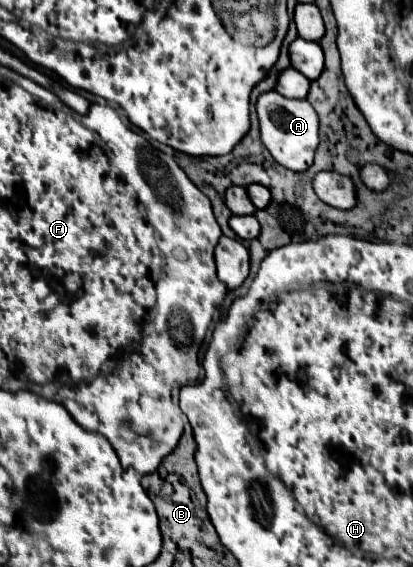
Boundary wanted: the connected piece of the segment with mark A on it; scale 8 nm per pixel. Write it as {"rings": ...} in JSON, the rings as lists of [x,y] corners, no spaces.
{"rings":[[[269,91],[259,97],[257,115],[261,125],[261,141],[279,165],[291,171],[305,171],[313,165],[315,149],[319,145],[319,115],[309,101],[287,99],[277,91]]]}

